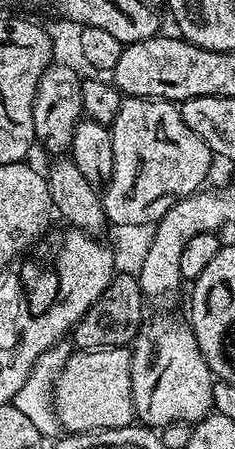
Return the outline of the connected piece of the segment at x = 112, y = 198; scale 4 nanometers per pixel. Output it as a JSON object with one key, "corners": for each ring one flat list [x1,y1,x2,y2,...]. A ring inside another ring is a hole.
{"corners":[[123,96,120,111,116,111,116,119,108,128,112,135,112,175,100,194,111,226,154,225,177,201,207,184,210,148,184,123,182,110,175,102]]}

